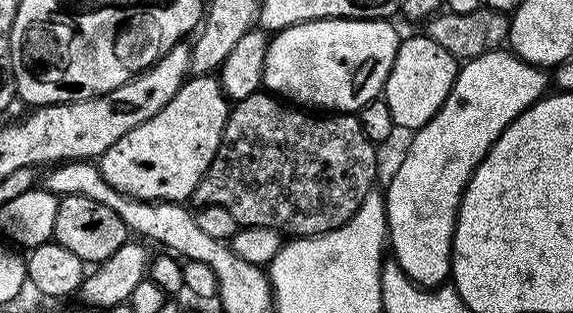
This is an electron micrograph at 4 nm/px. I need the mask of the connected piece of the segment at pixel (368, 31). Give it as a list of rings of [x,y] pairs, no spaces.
[[[328,18],[304,21],[301,25],[279,30],[268,42],[263,88],[273,95],[279,95],[285,102],[311,107],[316,111],[359,111],[366,103],[381,96],[390,75],[401,42],[400,34],[392,23],[386,19]]]

